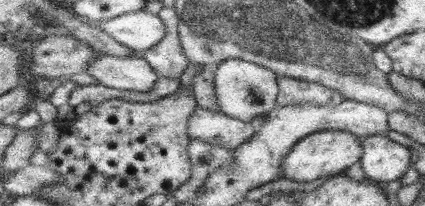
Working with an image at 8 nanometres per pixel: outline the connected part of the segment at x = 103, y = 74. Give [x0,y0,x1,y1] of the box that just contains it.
[88,53,159,93]

